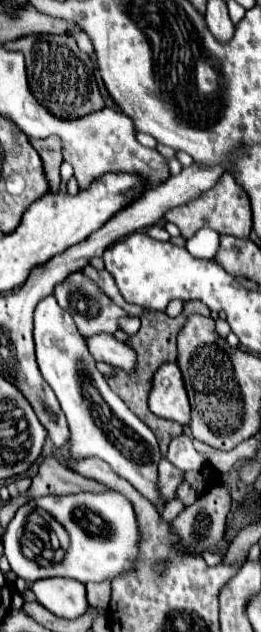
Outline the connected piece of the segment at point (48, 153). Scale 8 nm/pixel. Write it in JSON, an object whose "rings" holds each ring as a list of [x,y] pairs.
{"rings":[[[48,137],[48,139],[30,139],[32,147],[38,151],[46,175],[50,179],[50,189],[56,191],[60,185],[60,165],[62,165],[62,145],[58,137]]]}

